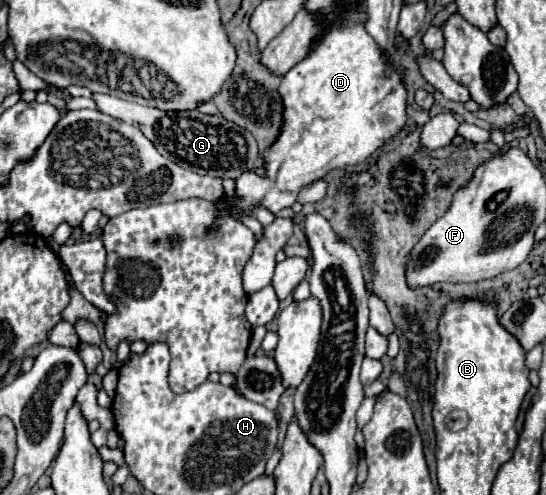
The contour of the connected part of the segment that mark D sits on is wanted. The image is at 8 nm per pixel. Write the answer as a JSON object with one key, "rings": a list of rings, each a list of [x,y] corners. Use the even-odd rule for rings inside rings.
{"rings":[[[362,23],[330,31],[308,57],[304,57],[282,77],[278,93],[284,103],[284,115],[276,141],[266,147],[262,157],[266,173],[242,173],[236,179],[236,193],[224,193],[222,199],[218,199],[216,217],[230,217],[232,209],[252,215],[256,207],[264,207],[276,215],[280,209],[292,207],[298,201],[302,187],[312,185],[336,167],[362,163],[406,123],[406,89],[402,85],[402,75],[386,63],[384,53],[366,33]]]}

